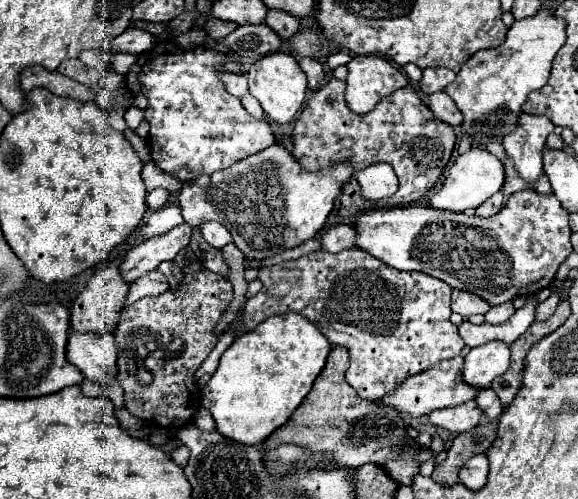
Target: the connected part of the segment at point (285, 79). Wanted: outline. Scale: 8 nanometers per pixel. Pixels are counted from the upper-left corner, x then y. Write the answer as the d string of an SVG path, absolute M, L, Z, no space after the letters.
M284 52L268 54L254 62L248 70L248 84L250 84L250 94L262 104L264 112L278 124L288 124L292 122L306 98L306 76L300 70L296 58Z

